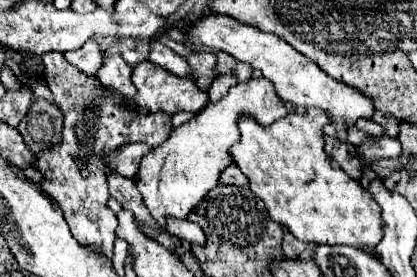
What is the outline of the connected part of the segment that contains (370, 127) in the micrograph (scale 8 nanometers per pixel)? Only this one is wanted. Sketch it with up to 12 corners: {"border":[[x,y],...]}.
{"border":[[360,118],[355,127],[373,136],[383,136],[384,128],[373,120]]}

